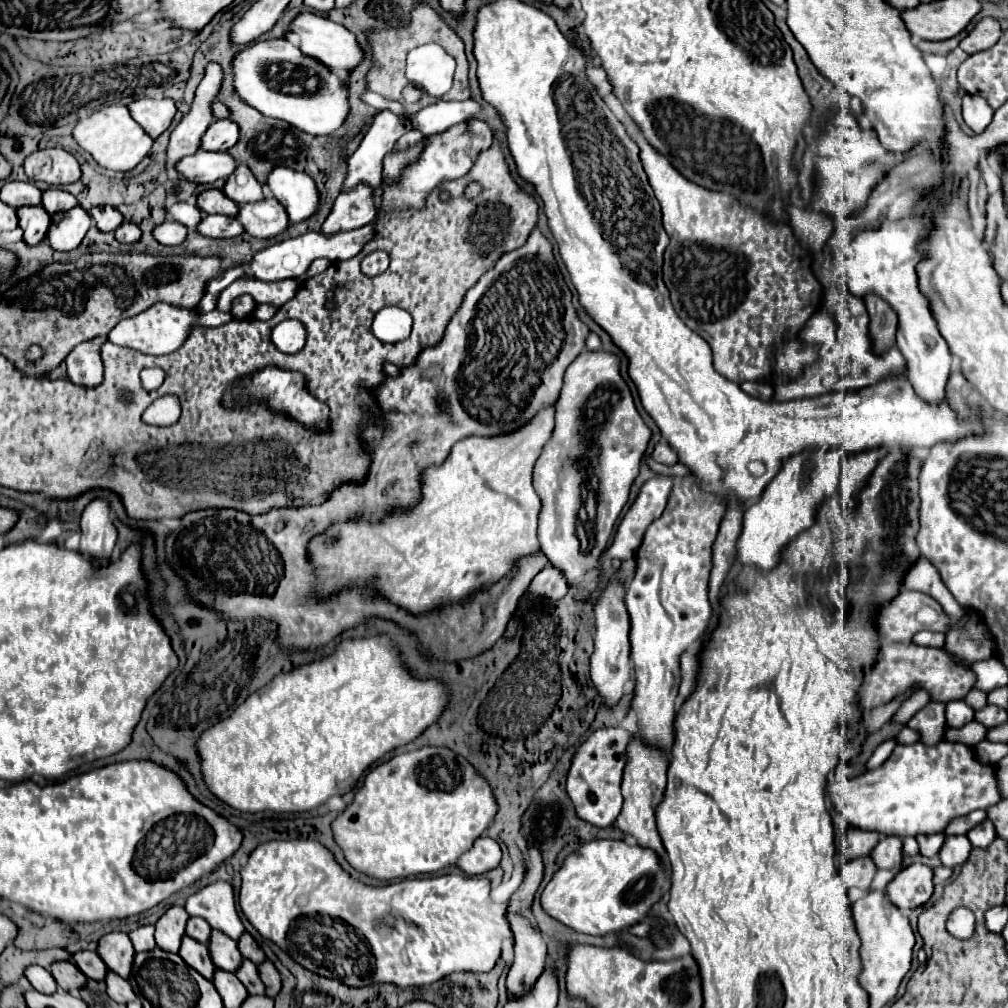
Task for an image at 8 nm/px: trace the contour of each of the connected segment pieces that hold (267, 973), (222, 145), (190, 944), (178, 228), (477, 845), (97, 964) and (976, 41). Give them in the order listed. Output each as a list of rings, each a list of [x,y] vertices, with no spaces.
[[[270,960],[258,964],[258,974],[260,974],[260,978],[262,978],[264,986],[266,986],[266,996],[276,998],[276,994],[278,994],[280,988],[282,988],[282,980],[280,980],[280,974],[278,974],[278,970],[274,968],[274,964],[272,964]]]
[[[216,120],[202,136],[202,150],[226,152],[238,142],[238,126],[232,120]]]
[[[184,936],[178,954],[184,958],[186,964],[194,966],[194,970],[198,970],[204,978],[212,978],[214,964],[212,964],[212,958],[208,954],[208,946],[206,944],[200,944],[200,942]]]
[[[166,218],[162,224],[154,226],[152,234],[164,246],[178,246],[178,244],[184,242],[184,238],[188,234],[188,228],[178,224],[178,222],[174,222],[174,220],[170,220],[170,218]]]
[[[482,836],[474,842],[474,846],[470,850],[466,850],[458,858],[456,864],[466,874],[478,876],[478,874],[484,874],[484,872],[496,868],[500,864],[500,856],[502,856],[502,850],[500,850],[498,842],[488,836]]]
[[[84,950],[84,952],[76,952],[72,962],[86,974],[86,978],[90,980],[104,980],[108,968],[106,964],[102,962],[102,958],[96,954],[96,952],[90,952],[90,950]]]
[[[984,18],[968,32],[968,36],[960,42],[960,48],[968,54],[976,54],[990,48],[1000,38],[1000,34],[1000,22],[996,18]]]

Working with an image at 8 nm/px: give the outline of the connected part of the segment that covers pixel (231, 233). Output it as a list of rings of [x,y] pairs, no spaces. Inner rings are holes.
[[[220,214],[204,216],[202,222],[194,230],[202,236],[208,236],[208,238],[234,238],[244,232],[242,224],[238,224],[236,218],[220,216]]]

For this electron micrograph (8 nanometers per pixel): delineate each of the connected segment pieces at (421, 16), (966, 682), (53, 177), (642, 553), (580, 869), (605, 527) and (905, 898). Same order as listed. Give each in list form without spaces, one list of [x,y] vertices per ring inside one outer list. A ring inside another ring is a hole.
[[[416,2],[410,10],[410,22],[408,24],[400,24],[400,26],[388,26],[388,28],[374,28],[368,32],[368,44],[372,50],[372,68],[366,74],[366,84],[368,90],[380,94],[386,100],[394,100],[400,102],[406,110],[406,114],[416,114],[418,110],[422,110],[424,106],[434,104],[432,96],[422,96],[418,102],[406,102],[402,96],[402,90],[406,88],[406,76],[404,76],[404,68],[406,68],[406,56],[412,48],[428,44],[428,42],[436,42],[440,44],[454,60],[456,60],[456,72],[454,72],[454,86],[450,92],[446,92],[442,96],[442,100],[466,100],[470,98],[470,88],[468,88],[468,76],[466,76],[466,56],[464,56],[464,44],[458,38],[458,34],[448,26],[448,22],[440,16],[438,10],[434,10],[430,4],[426,2]]]
[[[886,642],[880,650],[880,660],[874,662],[874,666],[866,672],[864,682],[858,692],[858,706],[860,710],[872,710],[876,706],[882,706],[884,702],[894,700],[896,696],[908,692],[908,690],[926,690],[930,694],[930,700],[936,702],[950,702],[964,698],[968,690],[974,686],[974,672],[970,668],[964,668],[958,664],[956,658],[952,658],[942,648],[928,648],[918,644],[896,644]]]
[[[46,148],[30,154],[24,160],[24,172],[30,180],[40,180],[50,186],[76,182],[82,174],[76,158],[62,148]]]
[[[684,476],[680,482],[674,482],[666,508],[660,518],[656,518],[642,540],[642,546],[636,552],[636,576],[626,592],[626,608],[630,614],[630,660],[634,670],[634,698],[632,708],[636,712],[638,738],[648,744],[670,754],[674,744],[674,718],[676,718],[676,696],[680,684],[680,656],[688,650],[708,628],[712,606],[708,602],[708,578],[712,570],[712,544],[716,540],[720,520],[726,512],[726,506],[714,498],[714,494],[706,494],[698,490],[698,480],[694,476]]]
[[[594,840],[586,846],[580,846],[574,854],[568,854],[564,866],[560,866],[560,870],[546,884],[540,896],[540,904],[546,910],[546,914],[578,932],[606,936],[610,932],[620,932],[638,924],[644,916],[650,914],[650,908],[662,900],[668,888],[670,882],[666,878],[666,870],[652,850],[642,846],[628,846],[622,840]]]
[[[584,350],[578,354],[578,358],[568,366],[564,374],[564,386],[556,404],[554,436],[544,446],[544,452],[534,468],[534,488],[542,498],[538,540],[544,556],[564,574],[570,590],[574,590],[572,596],[578,602],[588,602],[588,598],[592,598],[592,594],[600,588],[600,556],[606,550],[612,526],[628,500],[630,486],[638,476],[640,460],[648,446],[648,440],[650,428],[638,414],[632,392],[620,376],[620,358],[604,350]]]
[[[910,864],[902,868],[886,886],[886,894],[900,910],[914,910],[930,900],[934,892],[932,870],[924,864]]]

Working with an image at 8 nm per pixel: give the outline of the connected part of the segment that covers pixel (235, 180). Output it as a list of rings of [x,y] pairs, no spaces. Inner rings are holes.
[[[238,164],[234,174],[230,174],[230,178],[226,178],[222,192],[236,204],[256,202],[256,200],[264,198],[260,182],[254,178],[254,174],[244,164]]]

